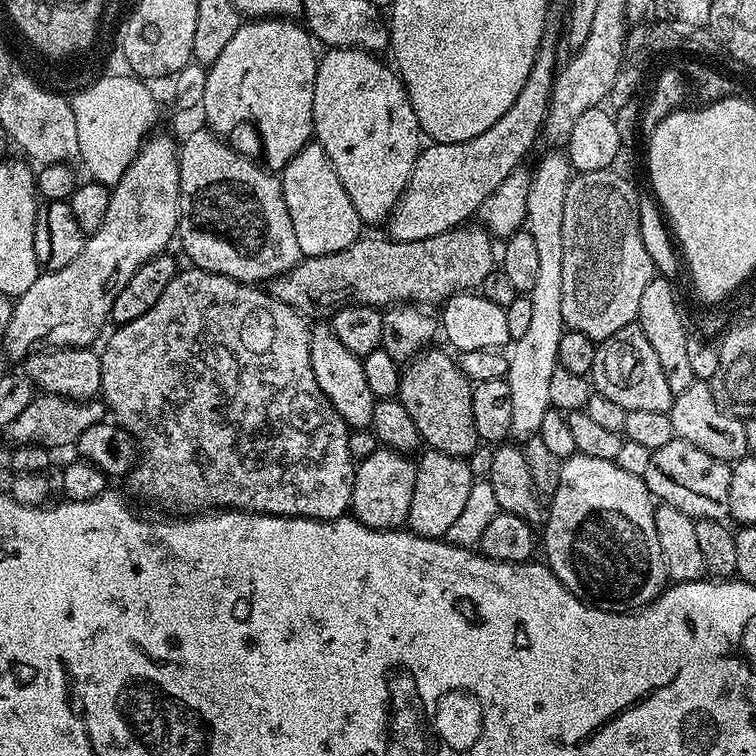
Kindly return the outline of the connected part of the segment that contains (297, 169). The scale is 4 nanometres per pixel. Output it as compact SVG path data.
M309 142L278 176L282 186L282 194L286 198L286 210L290 214L290 222L294 226L294 234L298 238L298 250L301 257L321 256L322 254L338 254L338 250L346 250L354 241L361 239L362 221L358 210L354 210L354 202L350 202L350 194L346 194L346 186L342 186L338 174L334 174L334 166L326 154L326 150L318 142Z

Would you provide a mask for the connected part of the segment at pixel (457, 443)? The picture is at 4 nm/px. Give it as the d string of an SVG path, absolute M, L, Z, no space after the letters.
M432 351L421 352L401 371L398 398L414 418L420 439L428 448L467 458L482 440L474 418L474 384L453 357L451 360L444 352Z

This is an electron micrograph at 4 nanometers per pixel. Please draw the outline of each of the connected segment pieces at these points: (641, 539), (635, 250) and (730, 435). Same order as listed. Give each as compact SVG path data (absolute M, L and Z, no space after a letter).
M579 454L572 456L569 460L563 461L560 466L560 481L558 482L558 490L551 496L549 506L546 508L546 519L544 524L544 536L542 532L542 556L546 561L552 573L558 578L558 582L562 582L562 586L566 586L566 590L570 590L570 594L574 594L577 598L586 604L593 604L595 608L601 608L607 612L635 612L638 608L644 608L651 600L659 598L661 592L664 591L669 583L668 571L666 570L666 562L662 558L662 546L658 542L658 530L654 527L654 510L656 504L651 492L644 485L642 476L629 474L627 470L622 470L622 466L618 466L615 460L607 460L606 458L590 458L589 456L581 456Z
M594 170L573 175L566 190L566 206L562 210L562 318L565 325L574 331L580 331L592 341L599 342L618 334L628 324L633 323L638 314L638 301L646 291L646 282L650 282L654 275L652 259L646 254L646 242L642 242L640 229L640 197L641 193L624 176L619 176L616 170Z
M693 382L686 386L686 390L675 393L672 409L667 414L675 439L690 442L698 446L698 450L706 450L706 454L710 454L715 460L735 462L749 455L745 421L718 406L711 383Z

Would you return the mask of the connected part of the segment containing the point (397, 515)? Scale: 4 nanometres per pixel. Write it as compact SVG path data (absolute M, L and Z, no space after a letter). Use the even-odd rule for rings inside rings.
M383 446L377 447L376 452L370 454L370 458L356 464L351 515L358 522L378 530L403 529L408 522L415 481L416 465L405 453Z

